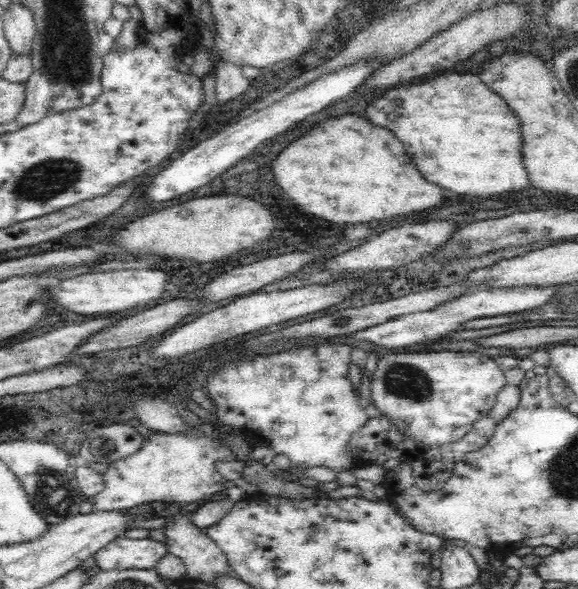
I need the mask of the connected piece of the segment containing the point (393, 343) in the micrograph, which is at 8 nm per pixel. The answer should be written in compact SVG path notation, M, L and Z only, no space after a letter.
M560 286L546 287L513 287L502 289L476 289L468 291L460 297L448 299L444 303L438 303L436 307L428 309L428 311L414 311L414 313L404 313L398 315L386 323L378 323L360 331L354 331L350 336L358 341L368 341L374 343L378 347L386 347L386 349L398 349L398 347L406 347L406 345L414 345L414 343L422 343L422 341L432 341L438 339L442 335L448 335L450 331L458 331L462 323L470 321L470 319L478 319L478 317L494 317L494 315L508 315L508 313L520 313L520 311L528 311L534 307L544 305Z

